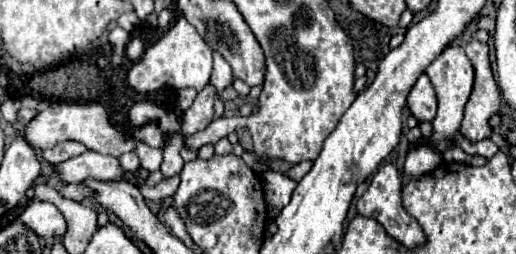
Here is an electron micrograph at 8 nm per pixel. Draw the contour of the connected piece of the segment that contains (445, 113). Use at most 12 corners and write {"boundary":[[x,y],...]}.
{"boundary":[[446,46],[426,74],[438,96],[440,152],[460,128],[474,68],[460,46]]}

